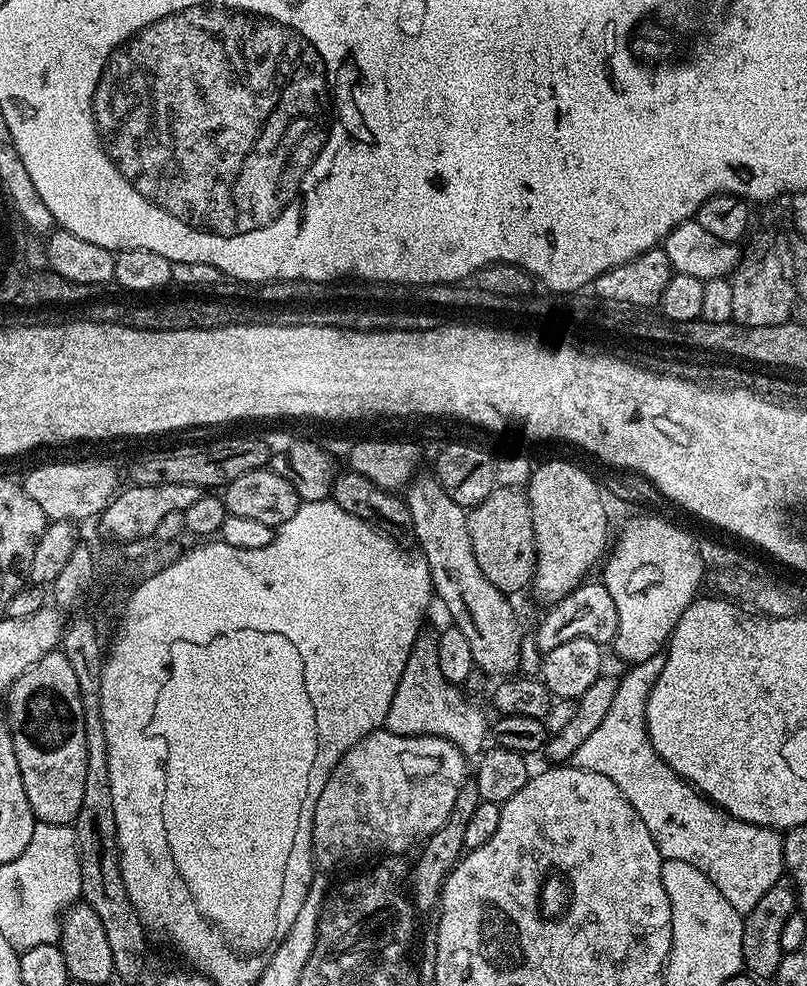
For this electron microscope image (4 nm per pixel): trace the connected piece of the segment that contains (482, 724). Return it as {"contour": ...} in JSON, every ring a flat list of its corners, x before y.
{"contour":[[422,634,417,637,417,640,415,642,415,645,413,646,411,650,411,654,407,658,406,667,404,668,402,672,402,677,399,679,398,682,398,689,395,691,394,699,392,703,390,704,389,710,387,710,387,718,385,720,385,729,389,732,396,733,399,736,434,736,434,737,446,737,448,741,454,742,456,746,458,746,461,753,466,758,474,758,478,755,481,755,483,753,483,750,485,749,486,743,484,744,485,738,488,738,488,721,486,722,486,716,481,708,481,706,476,702,477,699,470,698,467,701,466,699,462,698,457,692,459,692,455,685,452,685,448,679,445,679,442,677,442,670,439,669,438,665,438,658,437,658,437,652,436,652,436,645,435,641,429,636,426,637,426,634]]}

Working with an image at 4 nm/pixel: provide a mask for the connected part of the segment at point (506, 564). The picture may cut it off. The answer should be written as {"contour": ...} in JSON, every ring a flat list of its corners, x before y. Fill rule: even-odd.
{"contour":[[496,486,482,503,468,512,468,529,470,546,474,546,478,570,482,570,482,574,498,591,513,594,512,592,520,592,524,587,527,589,531,585,532,576,536,573,536,539,528,498,523,491]]}

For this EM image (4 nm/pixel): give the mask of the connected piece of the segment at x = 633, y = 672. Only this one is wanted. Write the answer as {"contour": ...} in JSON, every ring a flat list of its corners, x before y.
{"contour":[[657,654,646,658,646,662,631,665,627,669,628,673,619,677,614,690,614,702,606,713,606,719,600,723,598,730,594,730,594,734,590,734,590,738,586,738,586,742,582,742,582,746,578,746,578,750,574,750,570,764,573,768,590,770,610,778,610,782,622,790,630,806,638,810,638,818,646,822,646,830,650,830,650,838,654,838,654,846,658,846,661,857,664,860,690,862,690,866,702,870,702,874,706,874,706,878,710,878,710,882,722,890,726,902,730,902,734,910,746,914,754,910,762,894,766,894,766,890,770,890,770,886,774,886,785,875,784,837,777,829,742,822,729,812,724,812,686,783,677,772,670,770,666,762,662,762,646,730,646,702,658,674,662,674,663,665,663,655]]}

